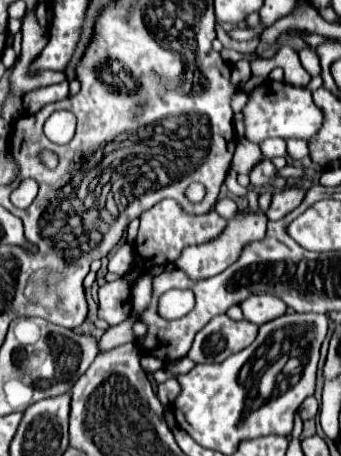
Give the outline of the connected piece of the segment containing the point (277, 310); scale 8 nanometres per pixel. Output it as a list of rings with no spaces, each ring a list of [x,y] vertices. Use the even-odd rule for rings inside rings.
[[[251,295],[241,303],[241,309],[243,309],[243,317],[255,325],[273,321],[287,311],[285,303],[281,303],[281,299],[271,295]]]

